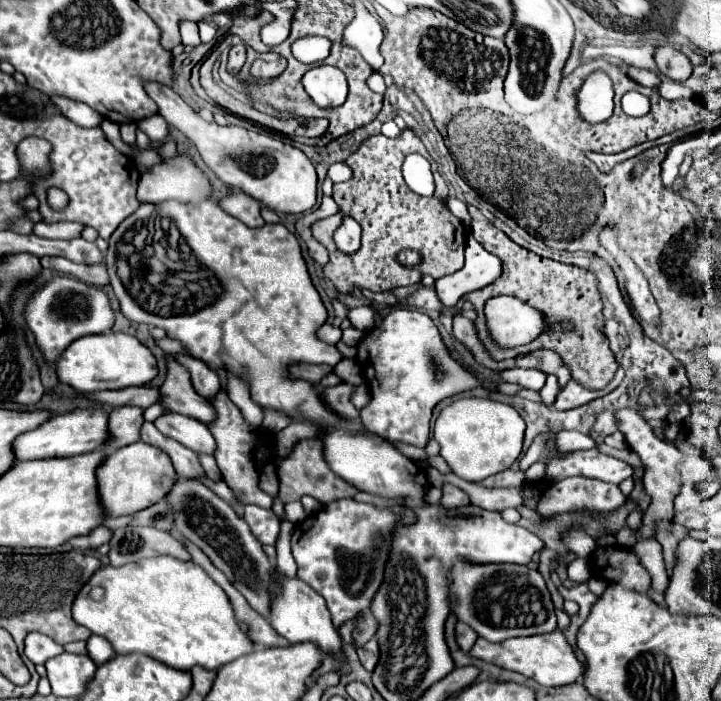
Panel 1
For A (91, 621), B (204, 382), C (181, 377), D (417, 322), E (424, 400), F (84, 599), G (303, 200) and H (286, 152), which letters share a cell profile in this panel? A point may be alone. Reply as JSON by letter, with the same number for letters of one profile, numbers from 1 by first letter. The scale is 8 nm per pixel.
{"A":1,"B":2,"C":3,"D":4,"E":4,"F":1,"G":5,"H":5}

